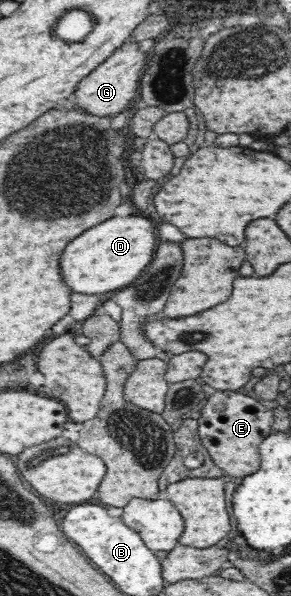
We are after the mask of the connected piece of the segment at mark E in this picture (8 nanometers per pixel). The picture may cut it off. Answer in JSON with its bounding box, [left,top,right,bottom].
[197,391,274,479]

